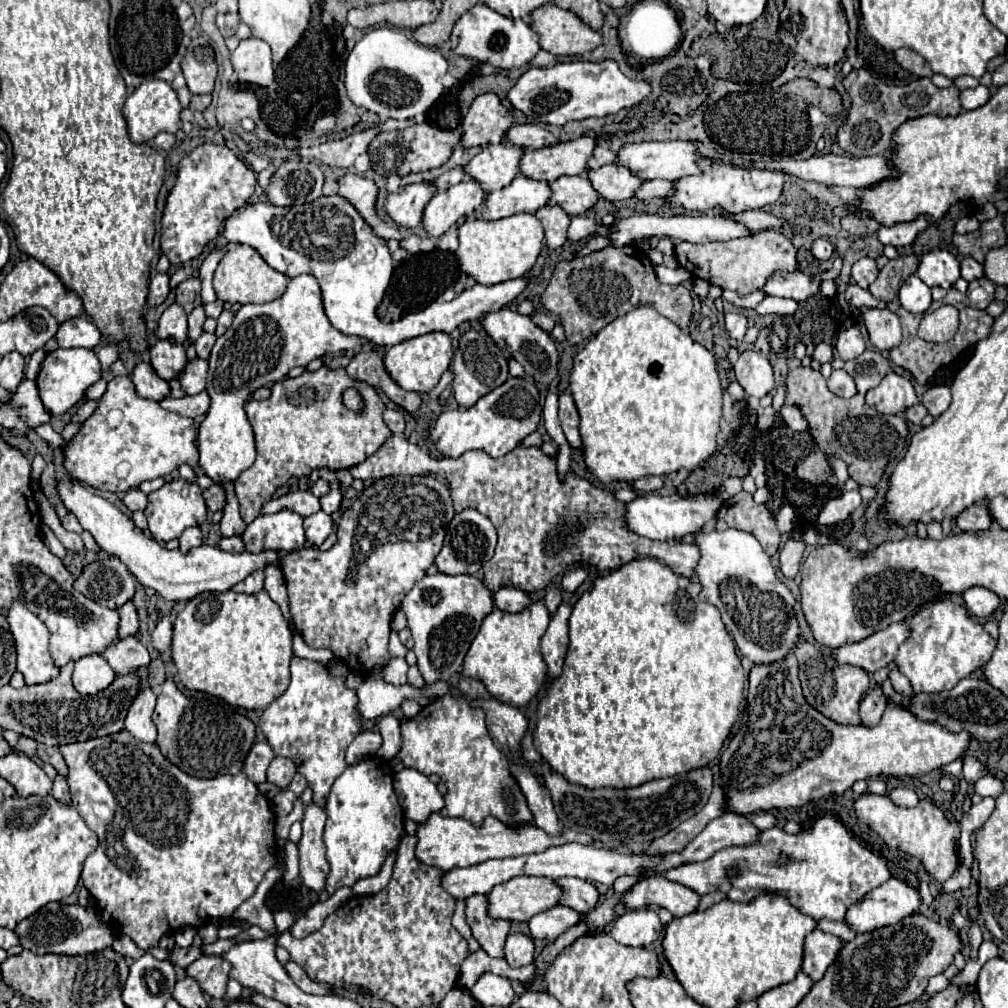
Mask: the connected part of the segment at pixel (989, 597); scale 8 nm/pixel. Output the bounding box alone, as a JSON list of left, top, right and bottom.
[962,587,1000,617]

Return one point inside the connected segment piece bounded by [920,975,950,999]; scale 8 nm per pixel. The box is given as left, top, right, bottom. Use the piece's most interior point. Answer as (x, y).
(939, 983)

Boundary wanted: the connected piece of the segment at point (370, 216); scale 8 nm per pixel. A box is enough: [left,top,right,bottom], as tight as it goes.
[338,173,402,241]

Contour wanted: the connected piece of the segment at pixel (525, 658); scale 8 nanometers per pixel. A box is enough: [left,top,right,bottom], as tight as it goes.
[460,599,550,707]

